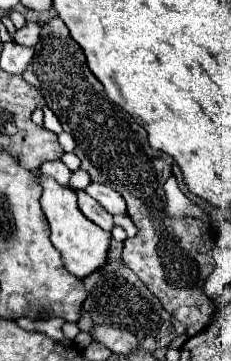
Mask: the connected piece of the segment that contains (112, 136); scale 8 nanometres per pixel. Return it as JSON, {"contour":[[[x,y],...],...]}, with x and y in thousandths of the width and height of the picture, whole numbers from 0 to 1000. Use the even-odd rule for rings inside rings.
{"contour":[[[229,47],[203,75],[229,102],[152,125],[152,152],[100,197],[100,219],[169,247],[195,291],[255,324],[273,363],[316,374],[333,396],[325,429],[351,440],[351,468],[394,485],[394,501],[472,512],[532,540],[550,590],[602,634],[576,662],[541,668],[532,723],[654,801],[706,856],[784,889],[810,928],[835,934],[913,895],[931,867],[913,828],[870,806],[887,767],[931,740],[931,729],[870,717],[870,662],[922,662],[913,640],[896,640],[922,629],[870,607],[758,607],[706,590],[706,507],[740,485],[749,440],[723,424],[662,418],[628,357],[463,274],[446,235],[385,197],[368,152],[307,108],[281,64]],[[870,645],[905,651],[870,657]]]}

